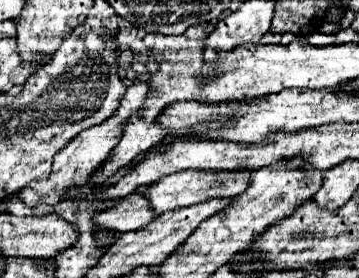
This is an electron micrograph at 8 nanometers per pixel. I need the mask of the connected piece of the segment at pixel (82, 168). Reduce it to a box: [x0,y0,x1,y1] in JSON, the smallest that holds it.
[18,82,150,208]

